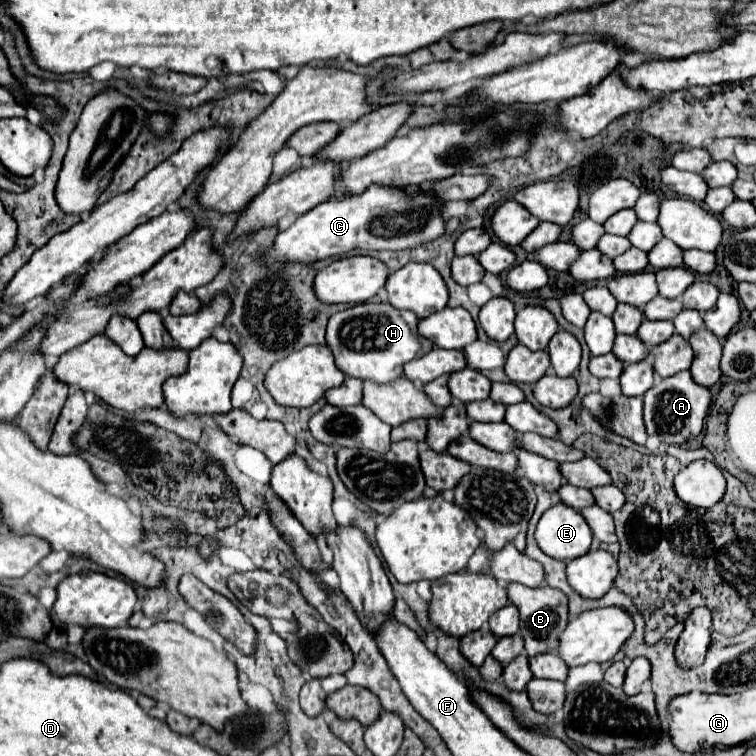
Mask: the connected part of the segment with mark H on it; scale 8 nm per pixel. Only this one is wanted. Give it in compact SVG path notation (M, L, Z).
M388 302L358 304L348 310L336 312L328 320L326 342L334 352L336 366L354 378L374 382L394 382L402 376L402 366L434 348L428 338L416 332L418 316L410 310L394 310Z

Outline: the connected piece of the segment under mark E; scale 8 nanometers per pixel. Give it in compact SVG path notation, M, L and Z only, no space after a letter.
M556 502L540 518L536 526L536 542L544 554L570 562L590 550L592 530L580 510Z

